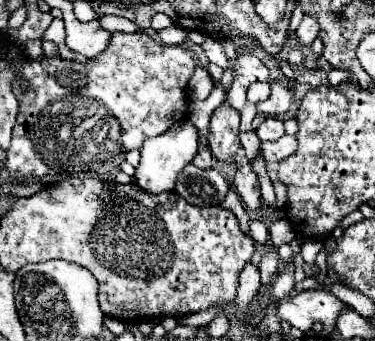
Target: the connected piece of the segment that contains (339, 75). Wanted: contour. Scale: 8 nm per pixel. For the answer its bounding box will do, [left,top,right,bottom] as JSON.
[328,70,358,86]

